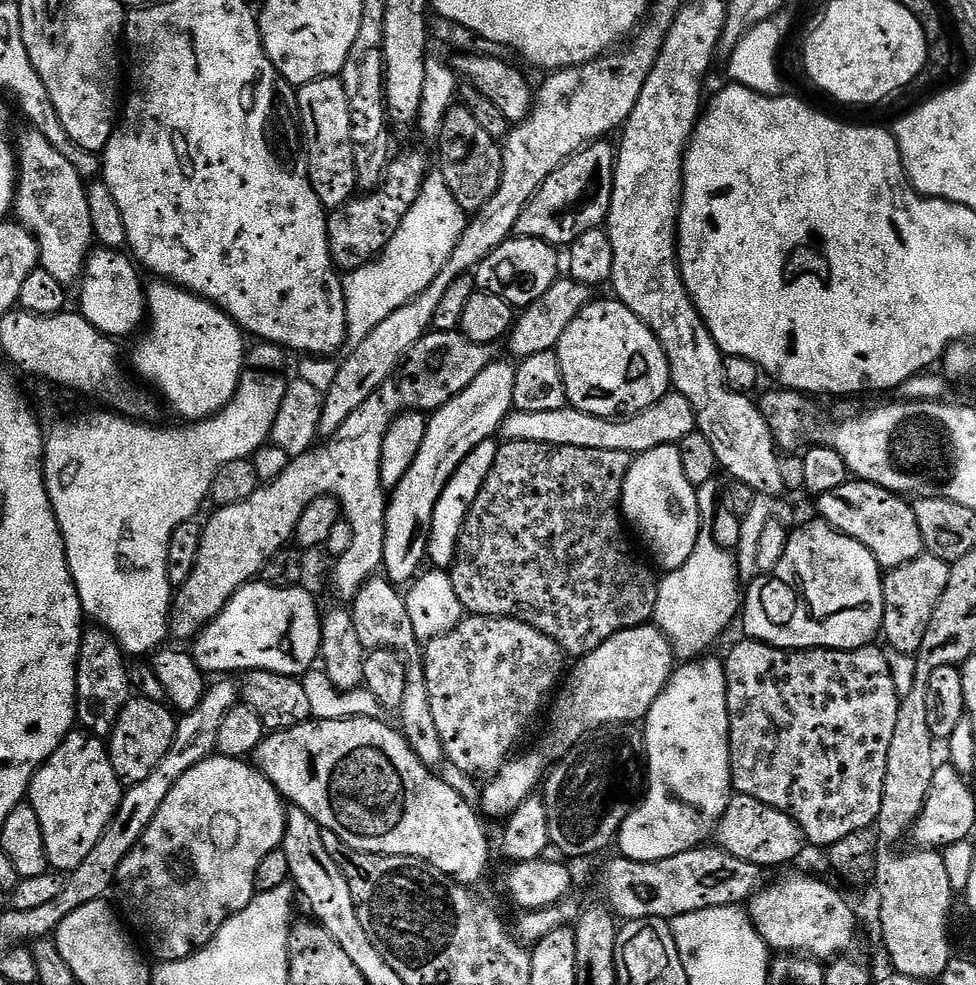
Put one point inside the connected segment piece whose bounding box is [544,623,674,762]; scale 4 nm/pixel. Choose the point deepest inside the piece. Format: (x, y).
(617, 683)

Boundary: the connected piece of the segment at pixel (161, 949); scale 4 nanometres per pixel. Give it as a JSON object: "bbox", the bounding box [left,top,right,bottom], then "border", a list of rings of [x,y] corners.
{"bbox":[114,754,286,961],"border":[[[213,754],[186,770],[186,774],[174,782],[150,826],[146,826],[142,838],[120,863],[114,885],[115,895],[120,895],[119,911],[126,920],[128,915],[127,923],[132,923],[144,935],[157,961],[193,956],[199,948],[210,943],[231,916],[252,901],[257,893],[258,865],[266,854],[284,843],[285,819],[286,804],[280,792],[247,759],[235,760]]]}

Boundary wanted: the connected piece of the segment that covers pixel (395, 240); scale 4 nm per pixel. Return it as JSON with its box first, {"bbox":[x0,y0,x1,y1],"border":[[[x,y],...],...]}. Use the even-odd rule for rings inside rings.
{"bbox":[343,170,466,345],"border":[[[438,170],[429,171],[425,175],[414,206],[410,206],[406,218],[402,218],[398,230],[389,238],[387,246],[380,253],[374,266],[357,268],[355,272],[343,277],[348,336],[353,345],[361,344],[378,326],[378,322],[386,322],[386,318],[390,318],[390,314],[394,314],[394,310],[412,303],[414,297],[422,294],[422,290],[426,290],[426,286],[430,286],[430,282],[434,282],[434,278],[438,278],[442,266],[446,266],[450,254],[454,254],[454,246],[458,246],[458,242],[462,238],[465,223],[466,214],[462,210],[462,206],[458,206],[454,194],[446,186],[444,175]]]}

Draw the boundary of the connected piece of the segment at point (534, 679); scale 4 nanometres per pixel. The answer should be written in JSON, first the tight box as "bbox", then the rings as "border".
{"bbox":[422,615,566,773],"border":[[[469,615],[461,620],[460,625],[452,632],[429,641],[423,649],[422,659],[424,661],[424,681],[430,694],[430,714],[434,714],[434,726],[438,726],[438,738],[444,747],[447,763],[449,765],[452,763],[454,767],[461,768],[464,772],[495,773],[509,759],[510,753],[508,751],[515,746],[516,739],[527,730],[528,723],[539,714],[540,707],[544,704],[544,696],[551,697],[553,695],[554,689],[561,683],[566,672],[566,664],[564,668],[565,653],[560,651],[555,640],[534,630],[529,624],[522,624],[518,620],[509,620],[503,616]]]}

